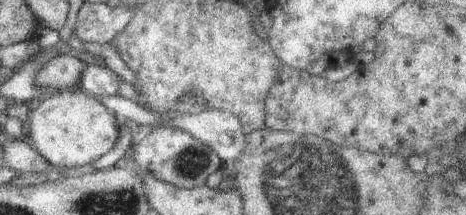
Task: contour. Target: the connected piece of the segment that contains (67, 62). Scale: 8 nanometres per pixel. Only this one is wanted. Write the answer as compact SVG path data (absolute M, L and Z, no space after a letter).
M58 55L50 58L41 66L37 78L35 78L35 88L39 90L55 88L60 90L78 88L79 75L85 68L86 63L69 55Z

